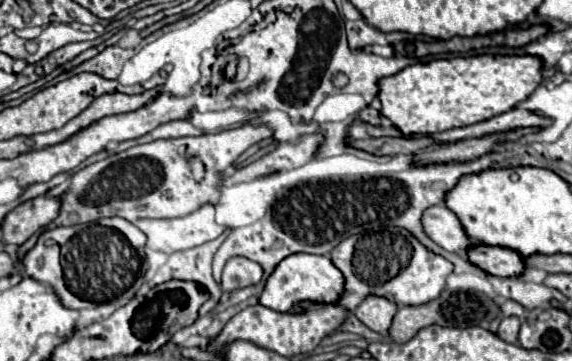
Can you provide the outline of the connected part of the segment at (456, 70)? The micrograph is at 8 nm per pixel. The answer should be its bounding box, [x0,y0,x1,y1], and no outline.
[379,55,541,135]

